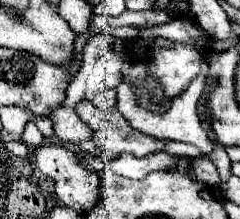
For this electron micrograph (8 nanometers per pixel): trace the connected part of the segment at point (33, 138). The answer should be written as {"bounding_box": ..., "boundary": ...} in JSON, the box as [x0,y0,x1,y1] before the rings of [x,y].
{"bounding_box":[21,123,43,147],"boundary":[[[29,123],[29,127],[25,127],[25,133],[21,135],[21,139],[23,139],[23,143],[27,143],[29,147],[39,147],[39,145],[43,143],[43,135],[41,135],[41,131],[37,129],[35,123]]]}

